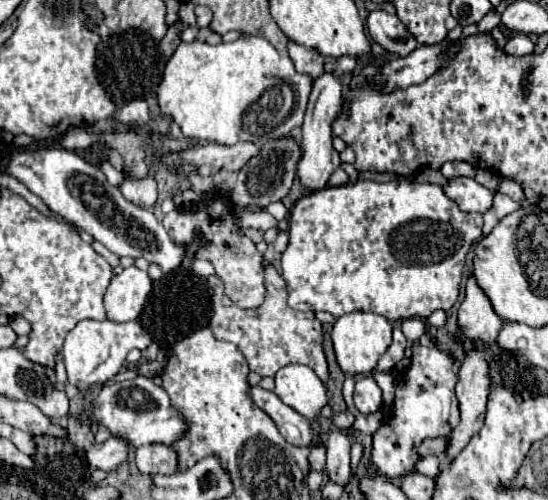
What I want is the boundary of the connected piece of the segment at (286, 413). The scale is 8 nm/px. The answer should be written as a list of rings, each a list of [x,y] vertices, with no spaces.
[[[250,386],[250,398],[274,420],[286,442],[294,446],[310,446],[314,442],[310,420],[286,406],[274,392],[264,390],[260,386]]]

